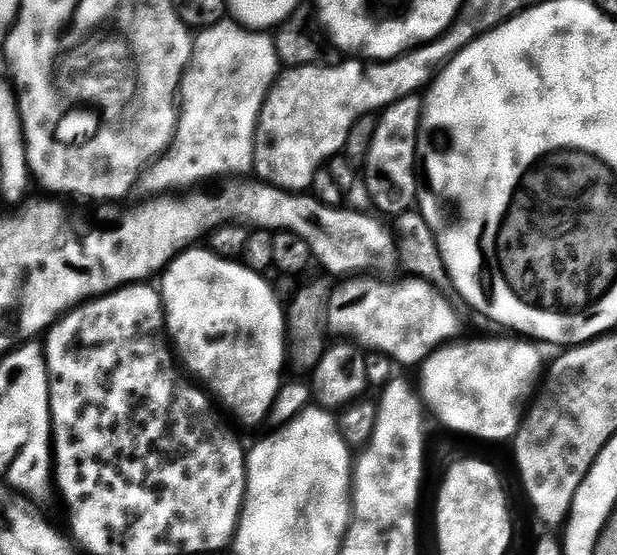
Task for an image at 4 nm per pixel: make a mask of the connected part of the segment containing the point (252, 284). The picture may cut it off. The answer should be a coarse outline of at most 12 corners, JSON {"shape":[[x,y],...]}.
{"shape":[[208,247],[160,274],[176,360],[241,425],[287,368],[285,309]]}

